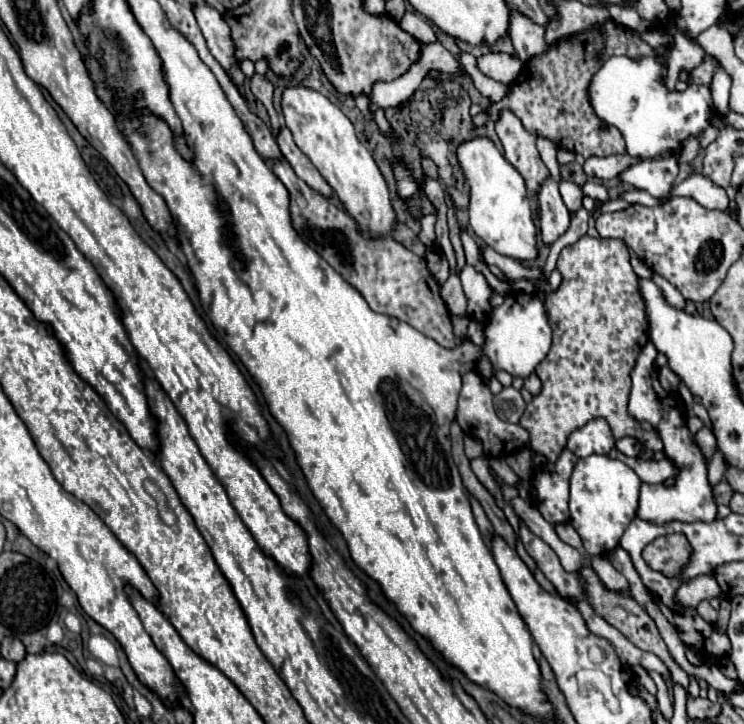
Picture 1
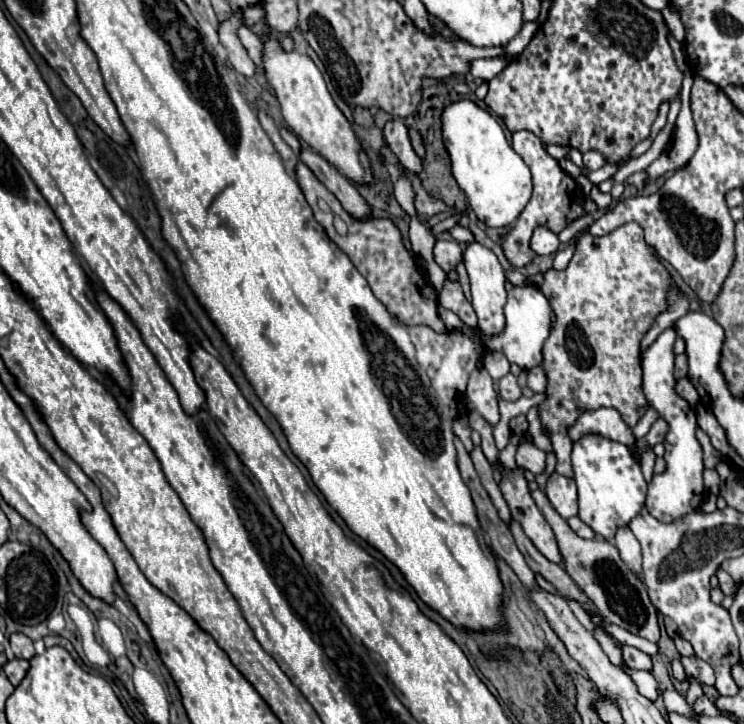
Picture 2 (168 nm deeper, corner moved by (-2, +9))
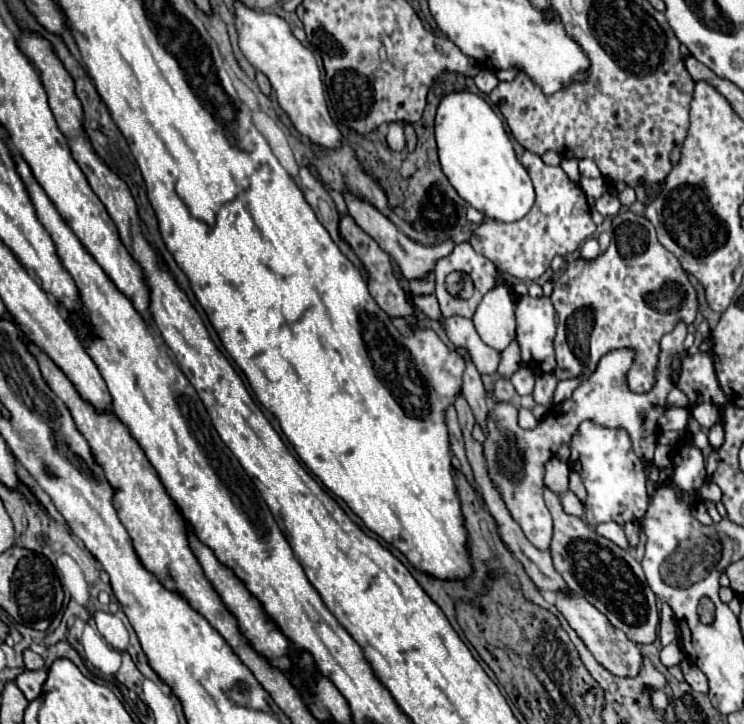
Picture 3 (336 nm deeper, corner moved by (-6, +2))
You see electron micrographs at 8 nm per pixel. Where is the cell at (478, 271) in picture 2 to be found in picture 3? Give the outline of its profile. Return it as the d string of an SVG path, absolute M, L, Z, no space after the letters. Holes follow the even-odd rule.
M500 280L498 286L490 290L478 304L474 314L474 326L482 342L502 352L516 336L514 318L516 316L512 316L510 290L504 284L504 280Z

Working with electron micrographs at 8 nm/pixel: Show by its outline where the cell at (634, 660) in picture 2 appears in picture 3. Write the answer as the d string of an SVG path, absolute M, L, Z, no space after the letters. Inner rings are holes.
M558 594L558 600L556 600L556 606L558 610L566 616L566 620L570 622L570 626L576 630L576 634L584 640L584 644L588 646L588 650L594 654L594 658L612 674L616 676L636 676L640 666L642 666L642 654L638 650L638 646L634 642L630 642L626 638L626 634L618 628L614 628L608 618L596 610L588 600L584 600L582 596L574 594L572 596L560 596Z

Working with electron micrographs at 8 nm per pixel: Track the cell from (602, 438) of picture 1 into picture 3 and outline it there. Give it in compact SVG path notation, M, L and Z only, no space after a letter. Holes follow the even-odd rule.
M678 324L670 334L662 336L662 342L660 342L660 354L659 364L656 370L656 386L648 392L648 394L636 394L628 388L628 382L626 382L626 374L628 374L628 368L632 366L632 360L634 360L634 352L630 348L618 348L618 350L612 350L608 354L604 354L600 358L600 364L596 366L596 372L592 372L572 394L572 398L568 398L566 402L558 404L552 408L552 414L548 414L536 428L532 430L524 430L518 426L518 408L510 402L496 402L490 412L488 412L488 422L486 422L486 440L484 440L484 456L486 456L486 466L488 466L488 476L490 480L494 482L496 490L500 492L506 508L510 510L512 518L520 524L522 532L526 534L526 538L540 550L548 550L550 548L550 538L552 538L552 518L550 518L550 512L544 504L544 498L542 498L542 492L544 492L544 464L556 454L556 448L560 448L564 442L570 442L572 434L578 430L578 424L582 420L594 420L596 424L602 424L602 426L610 426L610 428L626 428L630 438L632 438L632 444L634 444L634 452L636 456L644 456L646 462L652 460L654 456L654 448L656 448L656 440L658 440L658 416L662 416L668 408L668 392L672 390L674 382L672 382L672 360L674 356L682 356L684 354L684 338L686 338L686 326L684 324Z

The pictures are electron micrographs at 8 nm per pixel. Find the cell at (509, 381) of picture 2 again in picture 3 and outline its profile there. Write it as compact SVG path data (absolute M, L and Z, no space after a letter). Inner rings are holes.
M496 378L492 384L494 384L494 396L496 396L496 400L502 400L502 402L514 400L516 390L514 390L514 386L512 386L512 382L508 378Z

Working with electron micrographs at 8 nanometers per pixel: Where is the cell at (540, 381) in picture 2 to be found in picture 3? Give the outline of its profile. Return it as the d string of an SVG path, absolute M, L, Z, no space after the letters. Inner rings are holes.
M552 372L538 374L536 376L534 394L532 394L534 400L536 400L536 404L550 408L552 406L552 398L554 398L554 390L556 390L556 384L558 384L558 380L556 380L556 376Z

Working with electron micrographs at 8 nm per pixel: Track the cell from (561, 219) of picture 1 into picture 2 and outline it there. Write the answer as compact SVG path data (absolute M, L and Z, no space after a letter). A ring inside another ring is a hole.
M540 225L540 227L536 227L536 231L534 231L532 239L530 239L530 249L536 255L550 255L550 253L556 253L558 243L560 243L558 235L552 229Z

